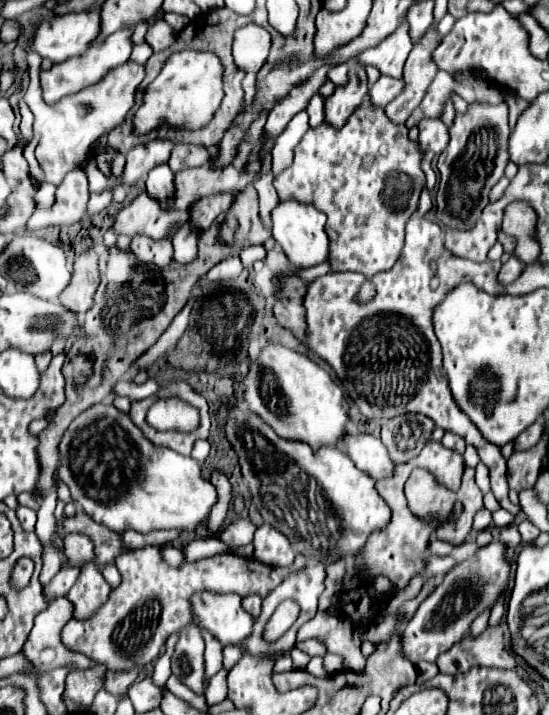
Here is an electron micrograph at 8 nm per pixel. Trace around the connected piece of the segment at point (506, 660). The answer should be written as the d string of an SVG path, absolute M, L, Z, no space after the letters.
M503 623L487 627L479 637L465 635L465 639L457 641L449 651L437 657L439 673L447 675L465 673L471 667L515 669L515 665L517 663L511 647L511 633Z

